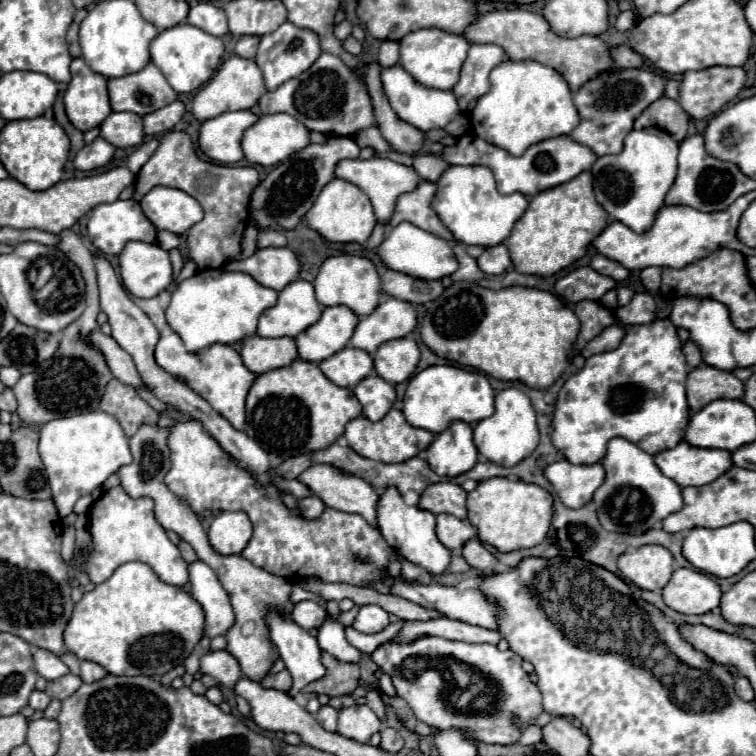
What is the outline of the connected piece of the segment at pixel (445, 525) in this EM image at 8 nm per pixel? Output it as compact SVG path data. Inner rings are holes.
M440 513L436 515L436 535L450 553L460 555L464 543L476 537L476 527L468 519L458 519L454 515Z

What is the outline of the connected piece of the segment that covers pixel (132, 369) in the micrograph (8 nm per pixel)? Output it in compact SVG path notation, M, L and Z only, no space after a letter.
M94 331L90 337L88 337L90 343L96 343L96 349L98 351L104 351L106 355L106 361L108 361L108 367L112 371L112 375L124 383L124 385L130 385L134 389L140 389L140 387L146 387L144 381L140 379L138 371L136 371L136 365L132 361L132 357L108 335L104 335L102 331Z

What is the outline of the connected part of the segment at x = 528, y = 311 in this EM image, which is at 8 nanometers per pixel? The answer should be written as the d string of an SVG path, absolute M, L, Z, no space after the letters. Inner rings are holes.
M452 285L444 291L440 301L430 301L420 325L422 341L438 357L454 361L464 367L474 367L500 381L522 381L532 389L546 391L568 367L568 351L572 353L580 321L574 311L556 295L528 287L508 287L498 293L480 287Z

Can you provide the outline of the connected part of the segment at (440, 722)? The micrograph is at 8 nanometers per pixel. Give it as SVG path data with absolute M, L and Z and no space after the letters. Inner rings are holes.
M420 637L420 639L416 639L416 641L410 643L410 645L398 645L398 643L394 643L394 641L388 641L388 643L380 645L380 647L372 653L372 659L374 659L374 663L376 663L384 673L388 673L388 675L392 677L392 683L394 683L394 687L396 687L398 697L402 697L402 699L410 705L414 717L416 717L418 721L430 725L432 729L460 729L460 731L464 731L466 735L470 735L472 739L478 739L478 741L484 741L484 743L512 745L512 743L516 743L516 741L520 739L520 735L522 735L522 731L524 731L526 727L530 727L530 725L536 723L536 717L542 713L542 695L540 695L540 689L530 681L528 673L522 669L522 657L518 657L518 655L516 655L514 651L510 651L510 649L508 649L508 651L500 651L496 645L474 645L474 643L462 643L462 641L448 641L448 639L440 639L440 637Z

